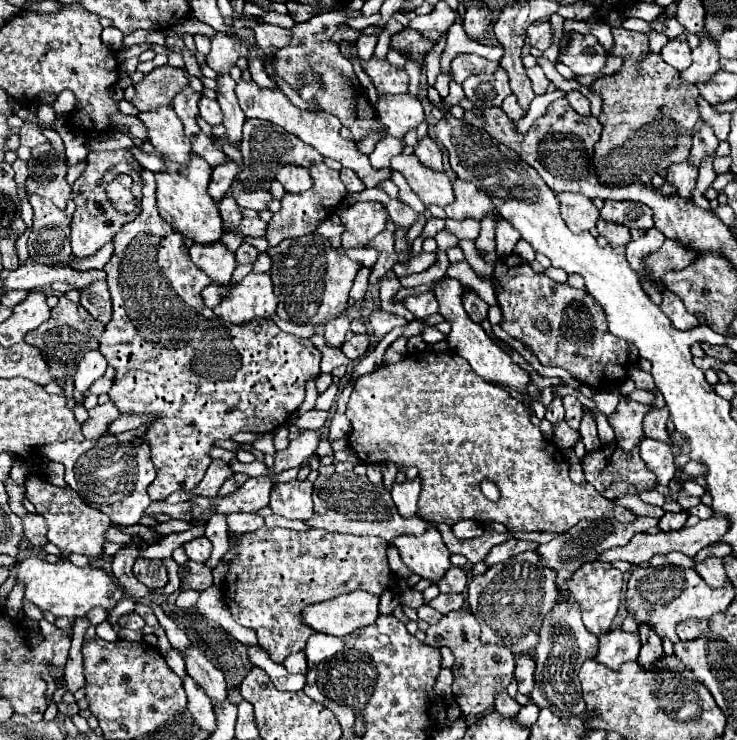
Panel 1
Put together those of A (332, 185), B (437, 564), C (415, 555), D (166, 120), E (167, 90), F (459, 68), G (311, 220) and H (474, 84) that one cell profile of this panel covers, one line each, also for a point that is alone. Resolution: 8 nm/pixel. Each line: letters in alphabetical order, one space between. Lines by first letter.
A G
B C
D
E
F
H

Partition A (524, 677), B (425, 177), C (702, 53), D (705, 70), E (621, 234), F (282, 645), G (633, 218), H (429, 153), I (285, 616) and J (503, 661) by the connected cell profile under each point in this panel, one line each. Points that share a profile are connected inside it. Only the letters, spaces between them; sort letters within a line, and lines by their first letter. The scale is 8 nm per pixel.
A
B
C D
E
F I
G
H
J

